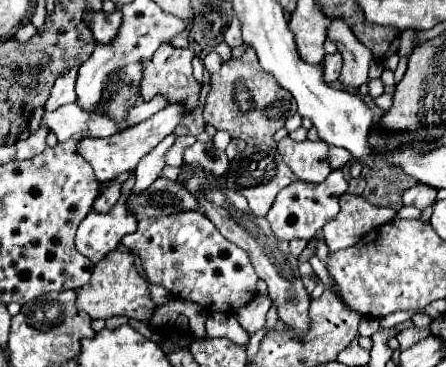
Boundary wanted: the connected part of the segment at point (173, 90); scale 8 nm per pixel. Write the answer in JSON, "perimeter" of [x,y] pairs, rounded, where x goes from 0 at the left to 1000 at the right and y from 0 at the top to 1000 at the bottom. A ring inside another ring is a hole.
{"perimeter":[[[363,120],[350,136],[350,153],[318,169],[323,174],[323,207],[314,223],[318,267],[336,272],[350,256],[368,256],[377,278],[413,278],[417,305],[426,305],[444,283],[444,251],[448,251],[448,229],[430,207],[430,158],[435,158],[430,131],[390,131],[386,120]]]}

